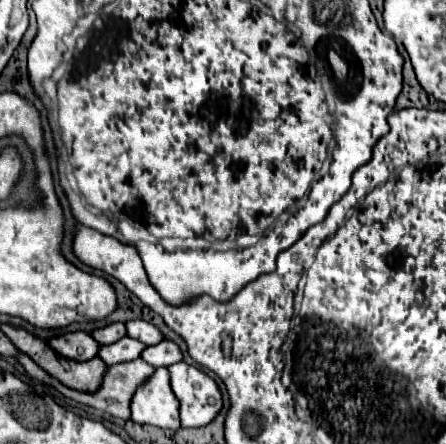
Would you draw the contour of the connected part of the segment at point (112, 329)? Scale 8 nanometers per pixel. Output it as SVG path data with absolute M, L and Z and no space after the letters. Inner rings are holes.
M114 322L114 324L106 326L106 328L94 330L92 336L94 336L94 340L98 340L102 346L106 346L106 344L114 344L114 342L118 342L120 338L126 336L126 324L122 324L122 322Z

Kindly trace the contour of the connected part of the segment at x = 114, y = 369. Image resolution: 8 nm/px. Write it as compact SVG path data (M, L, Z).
M22 354L20 364L26 368L26 372L28 372L30 376L34 376L34 378L42 380L44 384L56 388L62 396L66 396L66 398L70 398L70 400L76 400L76 402L80 402L80 404L84 404L84 406L98 408L98 410L102 410L102 412L106 412L106 414L110 414L110 416L114 416L114 418L122 418L122 420L130 420L130 402L132 402L134 392L136 392L138 386L142 386L142 384L154 374L154 370L156 370L152 364L148 364L148 362L142 360L142 358L140 358L140 360L134 360L134 362L130 362L130 364L110 366L108 372L106 372L106 380L102 382L102 388L100 388L98 392L94 392L94 394L88 394L88 392L74 392L74 390L66 388L66 386L60 384L56 378L52 378L48 372L44 372L42 368L38 368L38 366L36 366L30 358L26 358L24 354Z

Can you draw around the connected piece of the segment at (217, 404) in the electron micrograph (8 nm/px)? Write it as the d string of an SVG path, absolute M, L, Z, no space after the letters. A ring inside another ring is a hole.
M186 362L170 366L170 384L180 400L180 420L186 428L208 426L224 406L218 384Z

